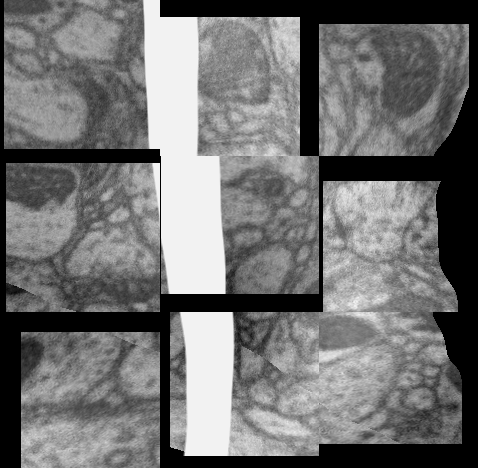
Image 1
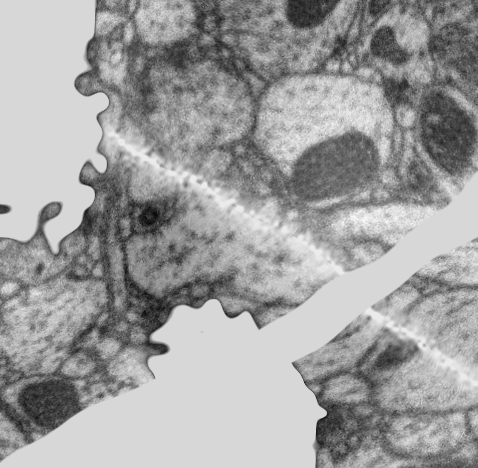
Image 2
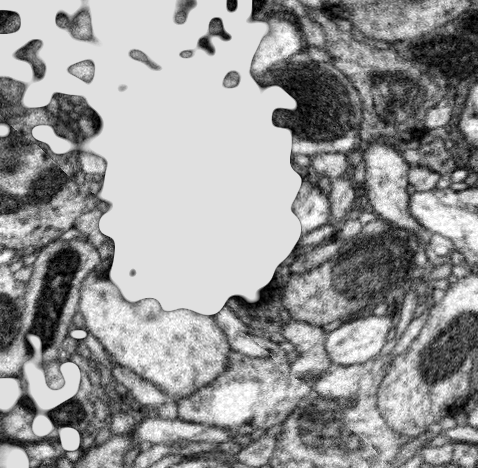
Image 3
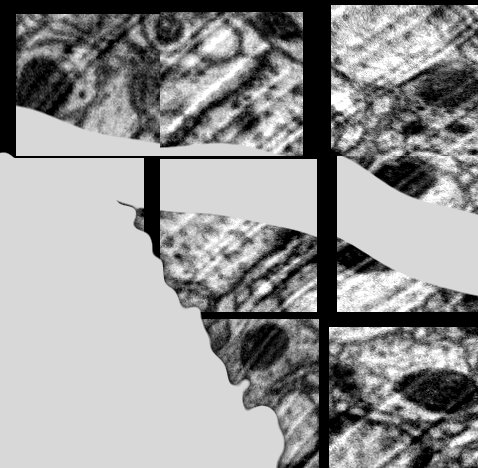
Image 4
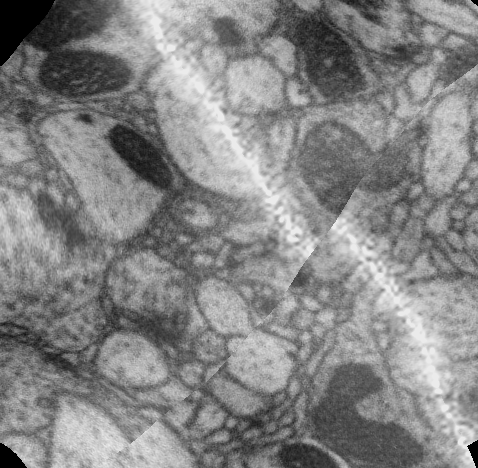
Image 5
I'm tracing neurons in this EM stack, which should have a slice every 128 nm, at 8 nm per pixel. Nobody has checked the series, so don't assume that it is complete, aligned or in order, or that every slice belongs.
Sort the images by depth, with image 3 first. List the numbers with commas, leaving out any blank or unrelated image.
3, 4, 2, 1, 5

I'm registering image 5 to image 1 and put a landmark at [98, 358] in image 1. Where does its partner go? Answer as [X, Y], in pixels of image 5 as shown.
[85, 330]

